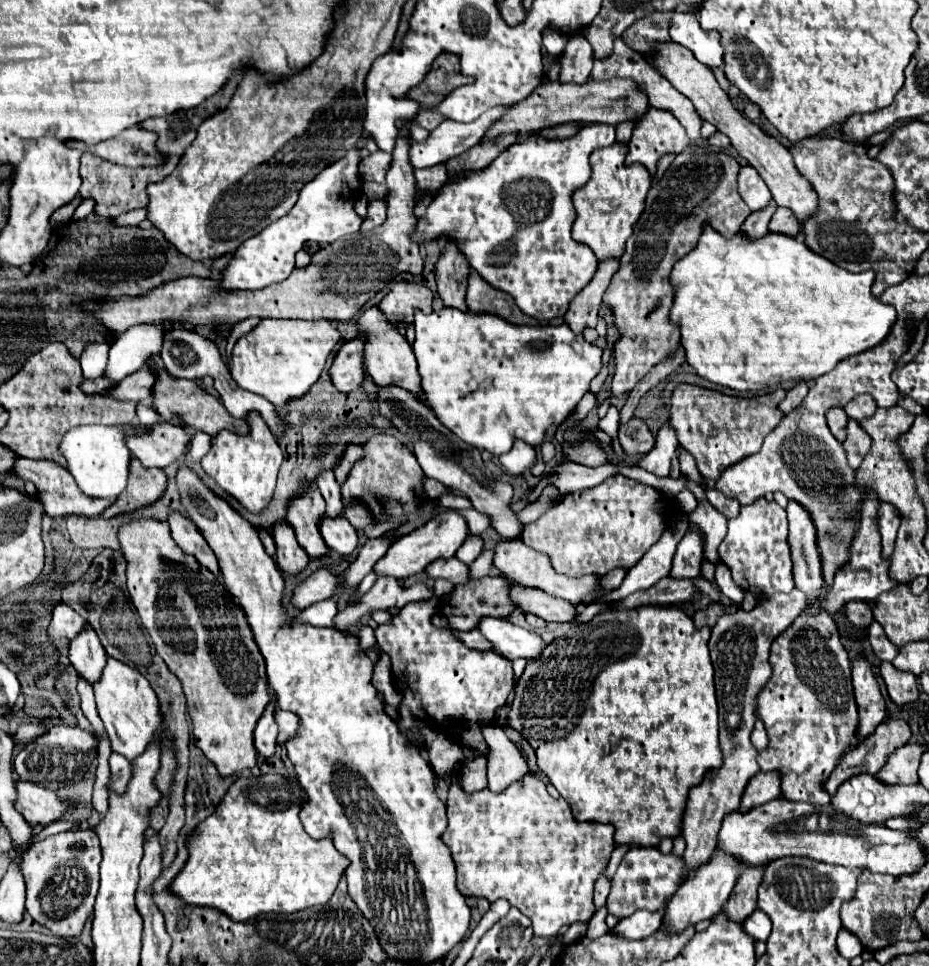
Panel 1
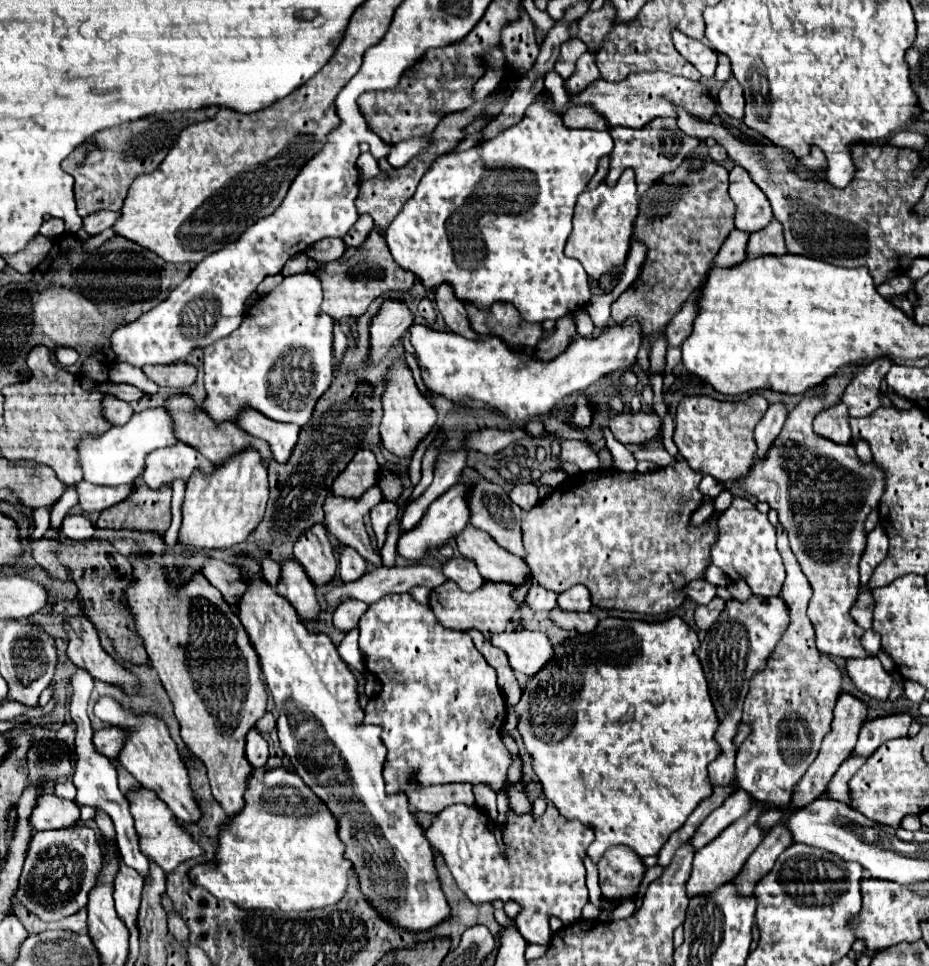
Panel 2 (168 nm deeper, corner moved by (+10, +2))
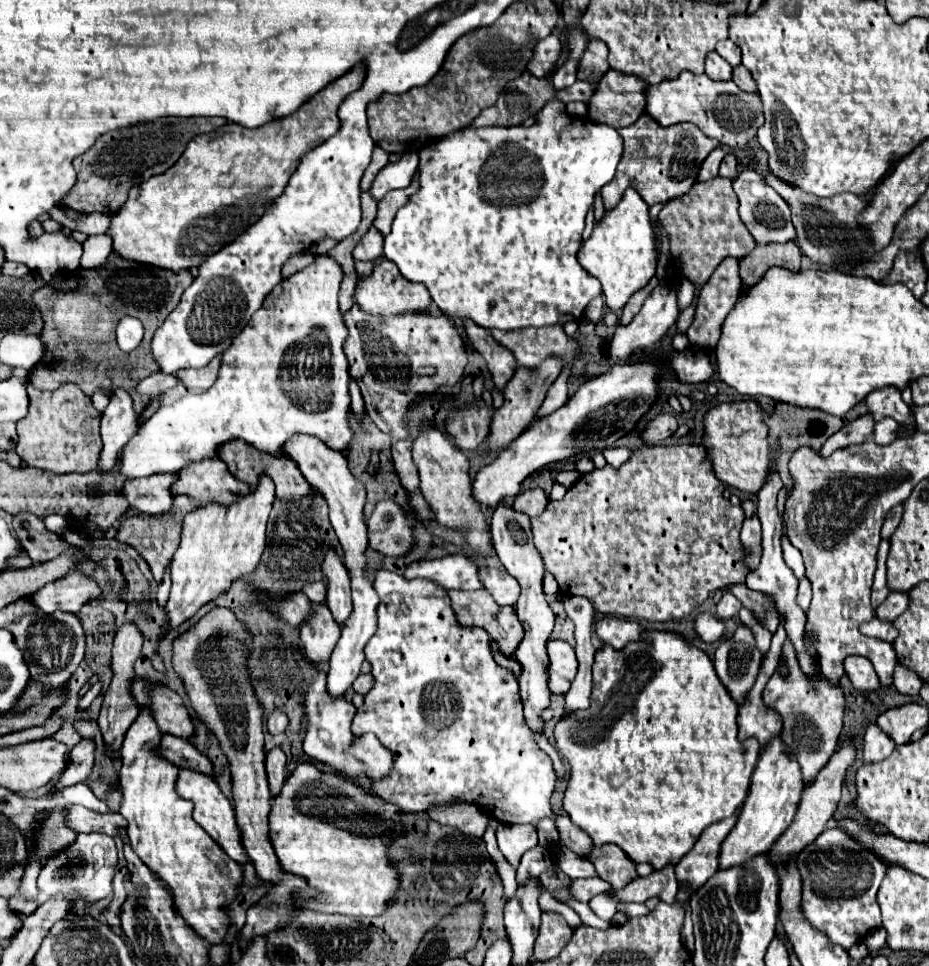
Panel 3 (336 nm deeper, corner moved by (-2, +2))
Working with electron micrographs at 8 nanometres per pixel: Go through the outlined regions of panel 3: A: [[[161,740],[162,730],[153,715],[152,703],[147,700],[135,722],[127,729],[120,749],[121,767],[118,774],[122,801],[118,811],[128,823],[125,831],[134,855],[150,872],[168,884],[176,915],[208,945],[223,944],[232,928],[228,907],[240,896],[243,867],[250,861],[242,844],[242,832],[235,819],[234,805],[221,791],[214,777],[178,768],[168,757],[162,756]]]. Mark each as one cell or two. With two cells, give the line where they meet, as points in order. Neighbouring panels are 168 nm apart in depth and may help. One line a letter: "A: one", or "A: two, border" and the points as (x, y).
A: two, border (179, 768), (175, 789), (192, 803), (192, 818), (231, 860), (242, 867)

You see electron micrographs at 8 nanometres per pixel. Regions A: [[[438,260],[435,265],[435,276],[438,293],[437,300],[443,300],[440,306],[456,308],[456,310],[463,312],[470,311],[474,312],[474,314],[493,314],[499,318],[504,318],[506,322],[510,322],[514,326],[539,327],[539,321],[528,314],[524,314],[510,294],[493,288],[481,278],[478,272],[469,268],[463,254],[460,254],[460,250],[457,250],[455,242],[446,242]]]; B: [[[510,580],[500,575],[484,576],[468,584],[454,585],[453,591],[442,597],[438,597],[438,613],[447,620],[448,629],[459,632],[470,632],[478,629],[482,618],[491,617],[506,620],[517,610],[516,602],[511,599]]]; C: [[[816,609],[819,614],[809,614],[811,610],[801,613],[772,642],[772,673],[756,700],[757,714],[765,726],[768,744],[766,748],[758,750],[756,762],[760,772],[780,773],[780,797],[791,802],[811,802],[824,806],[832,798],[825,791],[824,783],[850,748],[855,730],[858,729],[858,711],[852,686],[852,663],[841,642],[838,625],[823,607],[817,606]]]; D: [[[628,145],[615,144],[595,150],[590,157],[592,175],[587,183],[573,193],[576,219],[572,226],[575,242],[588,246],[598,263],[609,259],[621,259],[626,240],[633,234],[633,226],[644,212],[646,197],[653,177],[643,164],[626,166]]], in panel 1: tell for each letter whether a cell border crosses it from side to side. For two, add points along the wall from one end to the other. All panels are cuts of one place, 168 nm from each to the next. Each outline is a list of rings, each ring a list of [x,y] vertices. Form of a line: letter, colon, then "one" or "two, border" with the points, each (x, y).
A: two, border (470, 269), (467, 276), (465, 293), (465, 303), (468, 310)
B: one
C: one
D: one

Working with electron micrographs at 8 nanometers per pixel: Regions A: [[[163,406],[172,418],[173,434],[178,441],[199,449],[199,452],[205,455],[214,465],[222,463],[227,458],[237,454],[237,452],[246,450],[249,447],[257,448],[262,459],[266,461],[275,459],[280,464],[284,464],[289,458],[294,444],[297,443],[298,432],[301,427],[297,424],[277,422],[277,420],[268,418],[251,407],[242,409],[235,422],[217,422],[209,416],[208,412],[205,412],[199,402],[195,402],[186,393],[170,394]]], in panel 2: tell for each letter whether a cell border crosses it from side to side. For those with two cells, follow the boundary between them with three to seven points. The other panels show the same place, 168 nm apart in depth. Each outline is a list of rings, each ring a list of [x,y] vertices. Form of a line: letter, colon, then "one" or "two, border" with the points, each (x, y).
A: two, border (234, 422), (244, 431), (262, 439), (268, 446), (271, 458)

